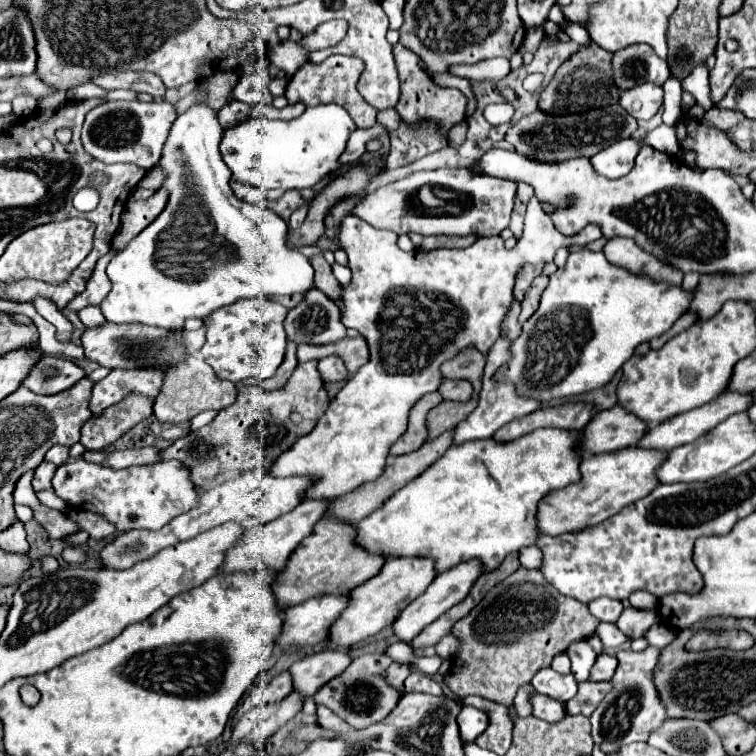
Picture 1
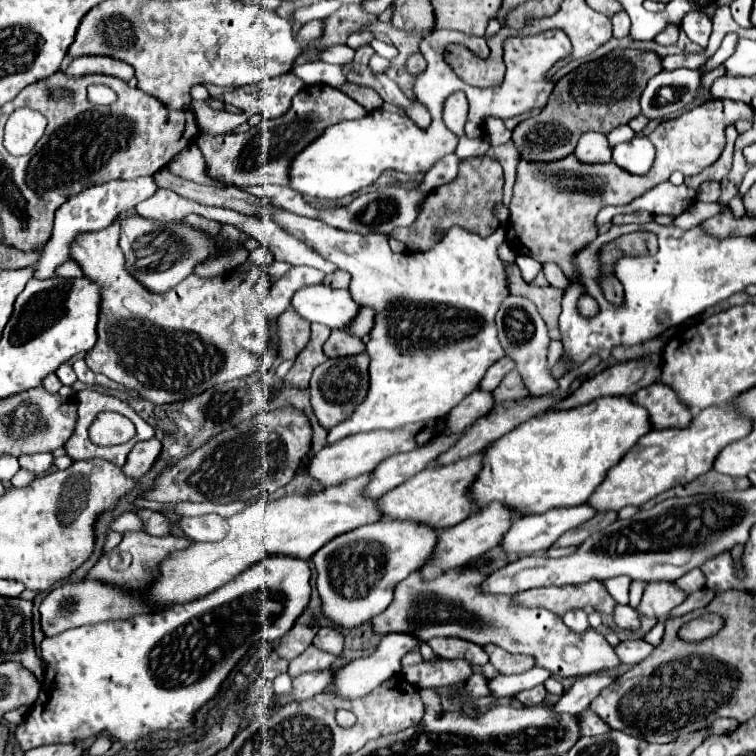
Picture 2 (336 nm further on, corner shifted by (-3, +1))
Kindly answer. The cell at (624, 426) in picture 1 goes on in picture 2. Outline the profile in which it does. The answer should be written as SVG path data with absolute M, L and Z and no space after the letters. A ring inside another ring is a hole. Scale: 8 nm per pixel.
M651 384L633 394L635 404L647 408L653 428L683 428L691 422L691 410L667 384Z

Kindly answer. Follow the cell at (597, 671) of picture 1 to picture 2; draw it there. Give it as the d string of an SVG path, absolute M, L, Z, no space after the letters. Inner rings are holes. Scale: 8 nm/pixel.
M451 568L435 580L423 578L415 570L395 588L395 598L389 608L371 620L375 634L407 632L415 638L421 636L457 636L479 646L495 644L511 654L525 654L535 660L535 666L549 670L553 676L587 676L601 670L613 670L621 662L613 646L603 634L587 628L583 634L567 630L557 614L545 608L525 608L513 602L509 594L485 594L481 588L485 574L471 568Z

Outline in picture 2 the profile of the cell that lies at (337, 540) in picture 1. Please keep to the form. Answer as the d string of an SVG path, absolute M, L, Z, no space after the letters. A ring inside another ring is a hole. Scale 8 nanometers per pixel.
M483 452L467 456L455 464L429 466L427 470L421 470L417 476L409 478L395 490L381 496L379 508L383 510L385 518L393 518L393 520L415 520L439 528L455 526L473 514L469 488L475 476L481 472L481 468L483 468Z

